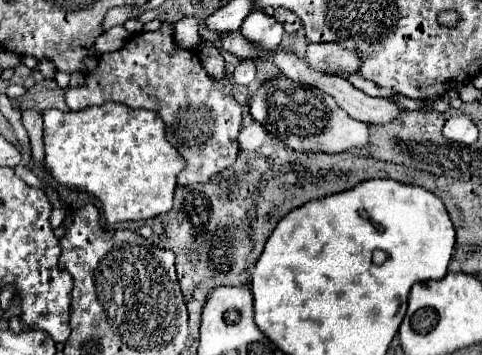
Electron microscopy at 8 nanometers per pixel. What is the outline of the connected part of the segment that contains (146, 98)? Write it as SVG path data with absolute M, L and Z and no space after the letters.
M162 22L162 26L156 32L134 34L124 48L110 54L102 54L98 70L86 76L86 84L80 88L66 90L66 104L70 106L70 110L84 110L88 106L102 106L106 102L122 102L130 108L148 108L160 114L160 118L166 124L168 142L186 160L186 168L178 174L180 186L208 182L210 176L234 164L238 156L236 138L240 134L240 124L242 124L242 106L234 98L232 74L226 72L222 80L214 80L200 64L196 50L184 50L176 46L172 22Z

